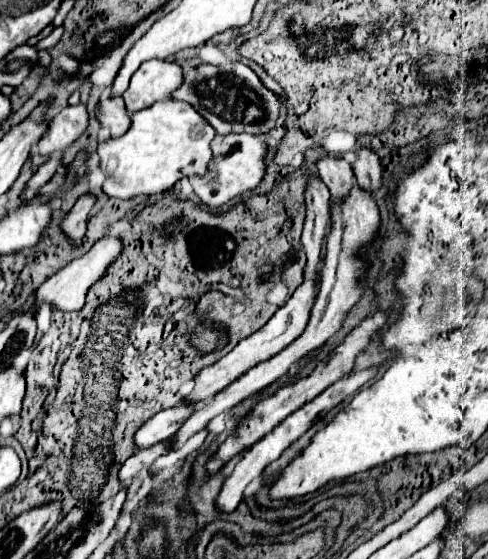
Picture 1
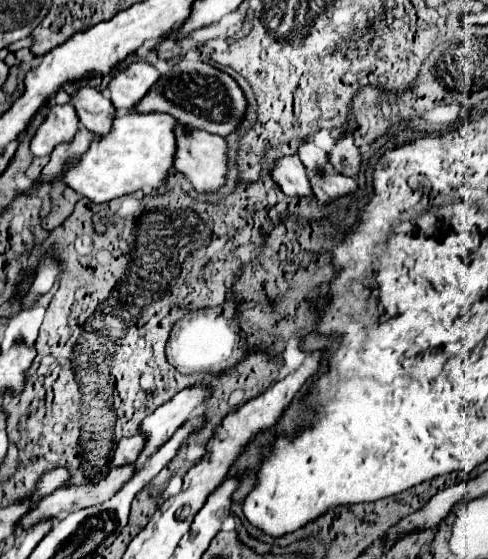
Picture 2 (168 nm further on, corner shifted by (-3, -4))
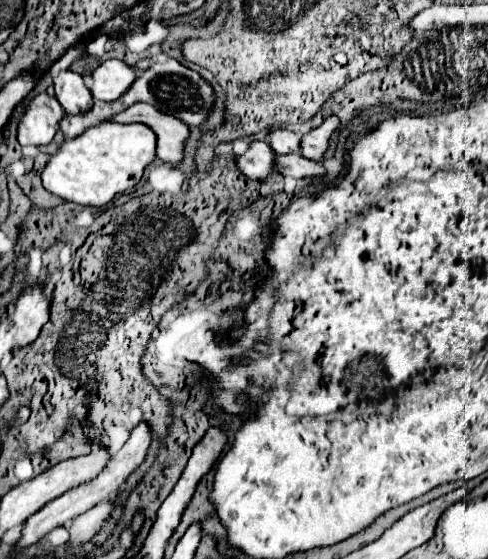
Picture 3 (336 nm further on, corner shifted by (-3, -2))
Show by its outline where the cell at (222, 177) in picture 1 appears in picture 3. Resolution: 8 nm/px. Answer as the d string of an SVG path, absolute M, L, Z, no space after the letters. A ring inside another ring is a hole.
M137 104L113 118L115 122L143 122L157 134L157 158L179 164L185 158L185 144L189 140L189 126L171 114L159 112L151 104Z

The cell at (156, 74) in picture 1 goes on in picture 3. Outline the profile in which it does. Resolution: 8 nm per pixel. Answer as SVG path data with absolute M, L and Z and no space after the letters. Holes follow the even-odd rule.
M105 60L93 72L93 98L103 102L113 102L115 98L121 98L131 88L131 82L135 82L135 76L137 70L127 62Z

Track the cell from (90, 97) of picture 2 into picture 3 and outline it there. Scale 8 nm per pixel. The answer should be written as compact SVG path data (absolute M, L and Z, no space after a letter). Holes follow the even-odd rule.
M65 70L59 72L53 82L55 82L55 96L67 114L81 114L91 110L93 106L91 90L85 86L81 74Z

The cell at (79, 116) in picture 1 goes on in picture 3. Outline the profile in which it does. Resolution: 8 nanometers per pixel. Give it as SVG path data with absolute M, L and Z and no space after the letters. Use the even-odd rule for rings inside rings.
M39 94L35 96L27 110L25 116L19 122L19 144L21 146L43 146L49 144L59 128L61 118L65 116L61 104L57 98L49 94Z

